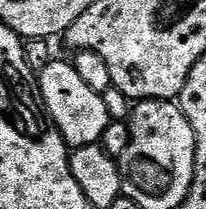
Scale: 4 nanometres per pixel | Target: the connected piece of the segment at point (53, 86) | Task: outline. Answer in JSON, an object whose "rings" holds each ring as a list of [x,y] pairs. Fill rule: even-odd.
{"rings":[[[51,60],[37,74],[38,89],[42,93],[42,104],[46,106],[51,121],[60,131],[71,150],[101,142],[106,129],[112,124],[110,109],[106,106],[107,98],[103,94],[92,91],[88,83],[76,72],[76,67],[69,61]]]}

